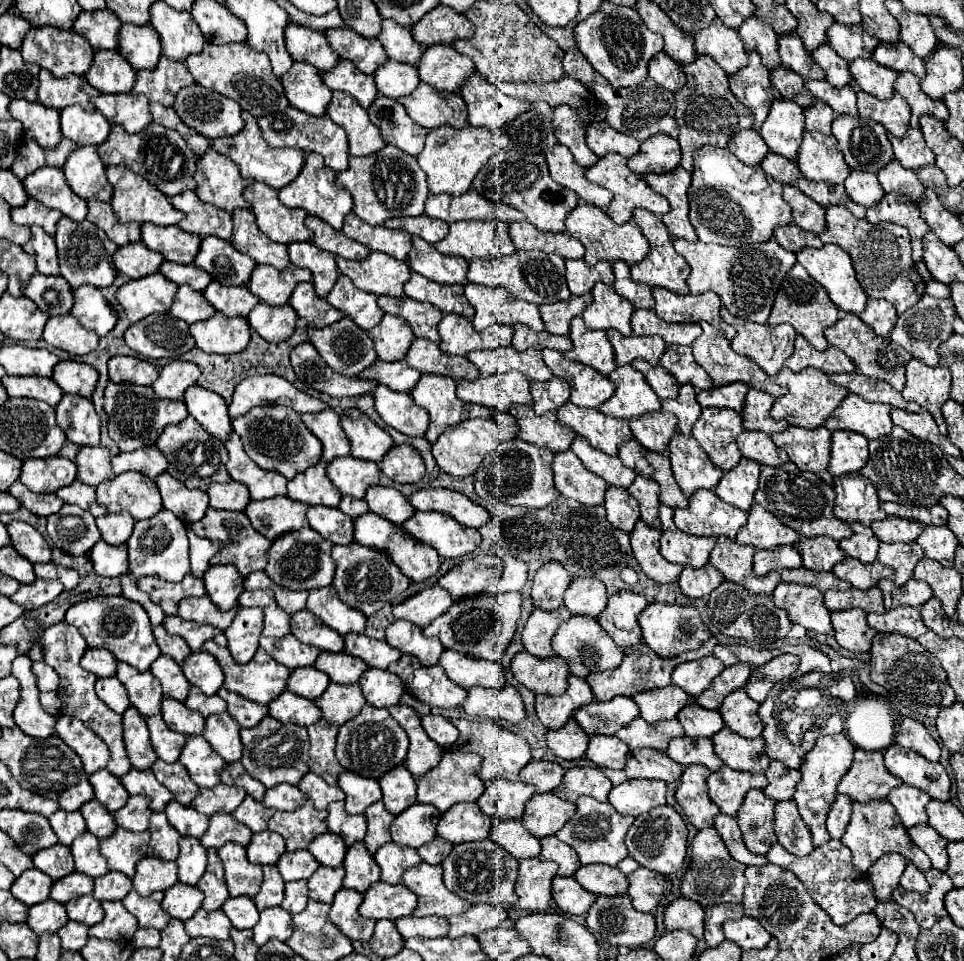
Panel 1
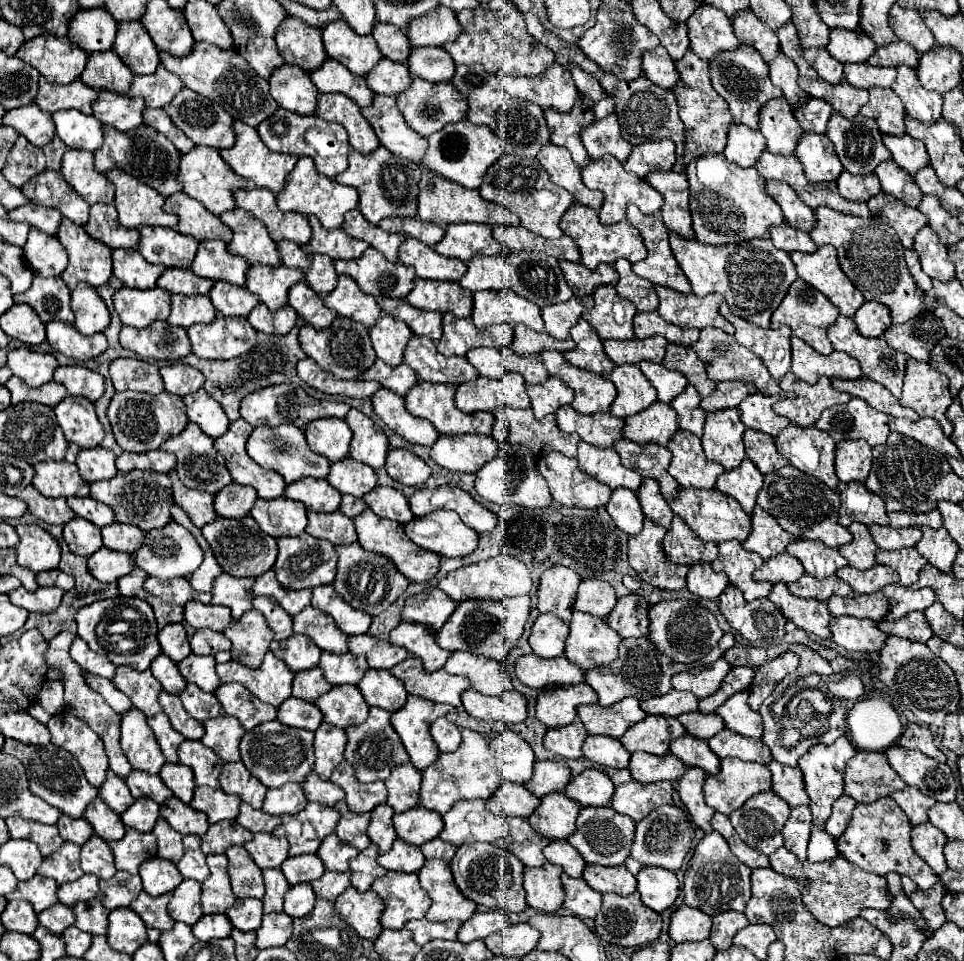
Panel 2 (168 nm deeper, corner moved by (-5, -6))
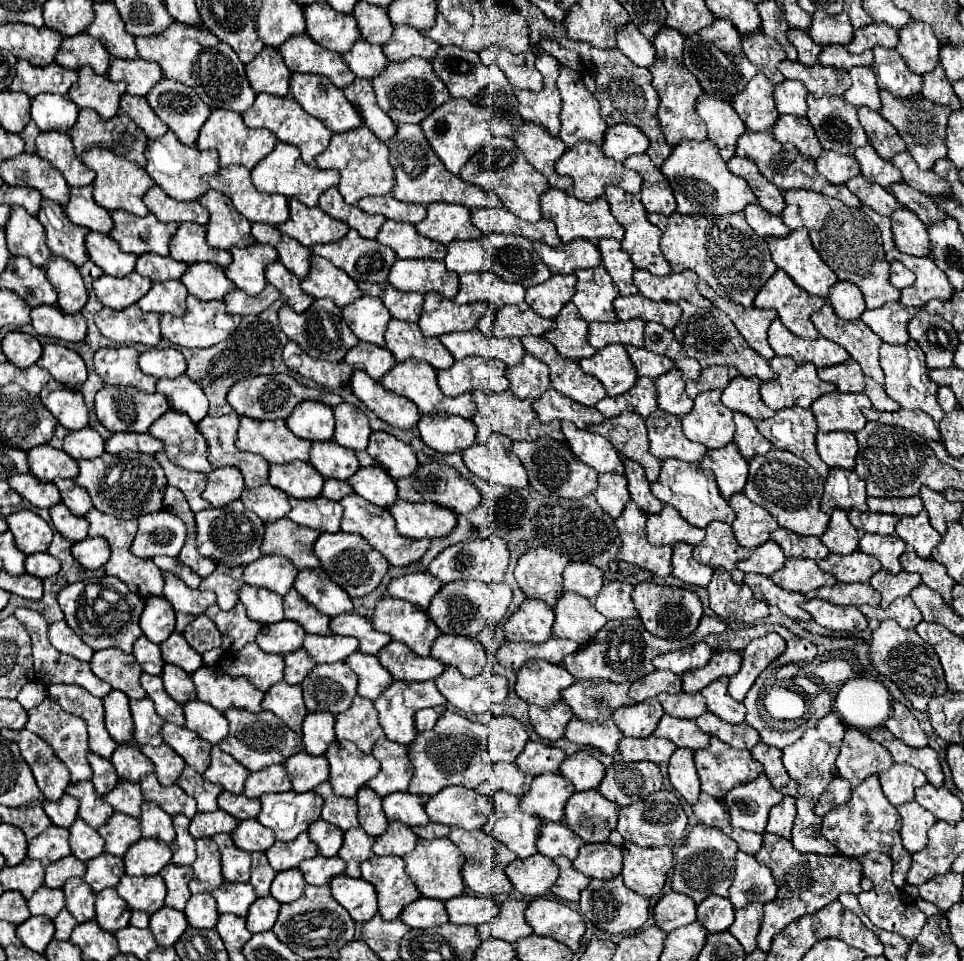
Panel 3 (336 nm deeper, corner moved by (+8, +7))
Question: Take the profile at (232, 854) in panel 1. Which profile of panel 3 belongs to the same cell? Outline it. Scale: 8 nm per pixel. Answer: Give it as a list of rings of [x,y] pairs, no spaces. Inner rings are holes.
[[[217,834],[217,836],[213,836],[213,840],[217,842],[219,852],[221,852],[223,878],[229,880],[229,882],[249,882],[249,876],[251,876],[249,854],[239,850],[233,844],[231,834]]]

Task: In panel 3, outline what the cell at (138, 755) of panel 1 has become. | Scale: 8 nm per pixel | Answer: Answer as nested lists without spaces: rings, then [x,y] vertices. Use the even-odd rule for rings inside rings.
[[[111,690],[103,698],[105,728],[117,744],[135,744],[133,718],[129,712],[129,698],[121,690]]]

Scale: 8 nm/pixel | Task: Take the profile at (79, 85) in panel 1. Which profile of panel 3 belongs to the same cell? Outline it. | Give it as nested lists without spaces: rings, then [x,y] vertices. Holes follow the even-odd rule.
[[[19,60],[15,70],[17,70],[17,74],[15,74],[9,90],[25,92],[31,98],[41,92],[67,94],[69,88],[77,82],[77,72],[65,70],[63,66],[57,66],[57,64],[37,68],[25,60]]]

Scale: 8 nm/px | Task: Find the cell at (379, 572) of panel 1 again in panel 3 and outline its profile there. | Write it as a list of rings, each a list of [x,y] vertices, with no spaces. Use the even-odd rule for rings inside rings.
[[[349,532],[321,534],[313,544],[313,554],[321,560],[321,566],[329,574],[329,578],[339,584],[351,598],[367,596],[369,592],[373,592],[381,584],[381,578],[389,568],[389,562],[383,558],[381,552],[369,546],[365,538]]]

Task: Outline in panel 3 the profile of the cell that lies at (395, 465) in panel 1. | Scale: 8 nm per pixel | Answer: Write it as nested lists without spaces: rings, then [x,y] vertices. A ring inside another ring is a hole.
[[[373,432],[369,438],[367,452],[395,480],[399,480],[403,476],[411,476],[419,464],[413,448],[387,432]]]

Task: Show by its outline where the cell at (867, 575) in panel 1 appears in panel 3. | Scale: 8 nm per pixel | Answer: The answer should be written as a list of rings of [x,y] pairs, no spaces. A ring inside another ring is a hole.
[[[855,550],[849,556],[843,554],[829,554],[827,558],[817,562],[819,568],[831,576],[835,576],[839,582],[869,582],[869,578],[881,570],[881,564],[877,558],[863,554]]]

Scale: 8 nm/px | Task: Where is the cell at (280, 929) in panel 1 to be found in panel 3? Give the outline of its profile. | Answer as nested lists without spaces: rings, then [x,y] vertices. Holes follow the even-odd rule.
[[[265,896],[265,898],[257,898],[247,914],[247,930],[249,932],[265,932],[271,930],[277,914],[279,914],[279,902],[273,896]]]

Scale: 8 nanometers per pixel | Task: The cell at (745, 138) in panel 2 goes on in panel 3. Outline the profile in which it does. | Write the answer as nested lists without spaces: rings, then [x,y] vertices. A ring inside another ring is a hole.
[[[701,94],[697,100],[697,114],[705,120],[709,130],[709,140],[719,148],[723,160],[729,160],[735,154],[737,138],[747,130],[729,100],[713,98]]]

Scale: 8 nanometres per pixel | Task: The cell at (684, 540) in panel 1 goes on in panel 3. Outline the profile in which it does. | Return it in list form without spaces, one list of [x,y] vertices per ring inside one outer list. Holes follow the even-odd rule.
[[[665,504],[659,514],[649,516],[647,520],[647,540],[655,546],[661,546],[661,544],[673,546],[677,542],[697,546],[703,538],[705,538],[705,530],[691,526],[669,504]]]

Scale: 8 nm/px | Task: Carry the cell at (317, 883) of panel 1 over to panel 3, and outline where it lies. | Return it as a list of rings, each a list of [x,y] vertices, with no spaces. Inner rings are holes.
[[[317,854],[315,858],[301,862],[299,870],[303,872],[307,884],[325,886],[331,882],[331,878],[345,874],[345,862],[341,862],[341,858],[337,858],[337,856],[325,858],[325,856]]]

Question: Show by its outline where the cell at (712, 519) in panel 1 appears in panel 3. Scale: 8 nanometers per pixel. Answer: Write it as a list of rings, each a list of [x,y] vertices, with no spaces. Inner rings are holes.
[[[667,458],[663,460],[661,474],[659,478],[651,484],[651,492],[663,502],[671,504],[673,508],[679,510],[679,514],[693,526],[705,528],[713,520],[723,520],[727,524],[733,522],[735,512],[727,504],[727,500],[719,494],[719,488],[715,484],[715,478],[709,470],[699,468],[699,464],[685,464],[677,458]]]

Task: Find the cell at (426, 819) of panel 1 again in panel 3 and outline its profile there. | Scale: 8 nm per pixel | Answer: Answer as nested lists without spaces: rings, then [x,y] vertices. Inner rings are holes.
[[[393,792],[383,798],[383,810],[387,820],[399,820],[407,826],[423,826],[429,822],[425,812],[425,796],[415,796],[409,792]]]

